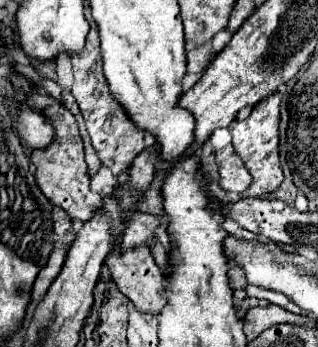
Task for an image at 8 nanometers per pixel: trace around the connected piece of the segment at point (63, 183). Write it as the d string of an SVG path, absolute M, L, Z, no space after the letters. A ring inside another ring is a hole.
M37 90L29 96L29 106L39 110L55 126L53 144L47 146L45 150L31 152L31 162L35 166L35 178L37 178L41 192L49 198L51 204L65 210L71 220L79 220L79 222L91 220L97 212L103 210L103 196L97 192L91 192L91 188L89 188L91 178L87 172L85 158L83 158L83 142L79 136L75 116L65 106L61 106L57 100L53 100L51 96L37 94Z

